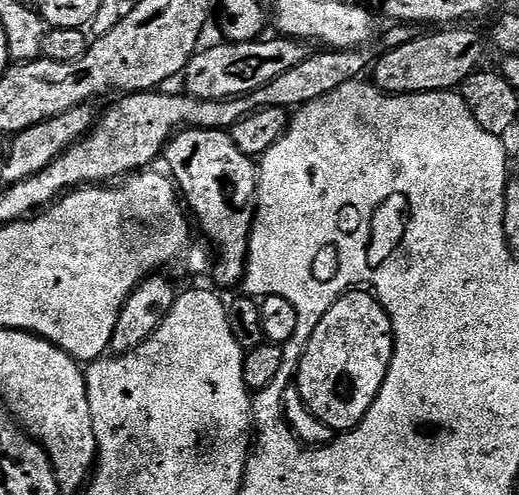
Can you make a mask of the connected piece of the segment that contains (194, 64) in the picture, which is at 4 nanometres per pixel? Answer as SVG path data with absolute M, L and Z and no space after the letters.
M267 38L249 43L219 41L216 47L204 46L196 51L185 72L186 94L194 99L237 99L241 95L252 95L273 81L273 77L281 77L281 73L293 69L293 65L301 65L308 57L308 48L303 48L306 46L300 40Z

